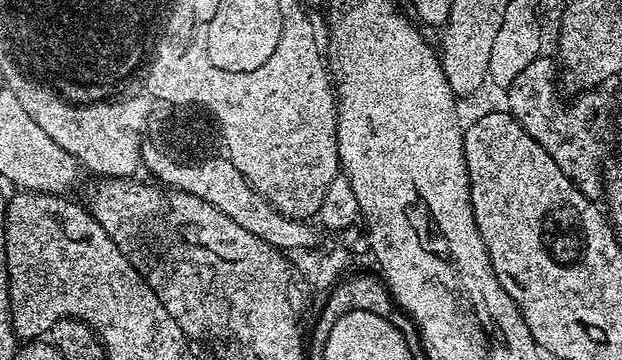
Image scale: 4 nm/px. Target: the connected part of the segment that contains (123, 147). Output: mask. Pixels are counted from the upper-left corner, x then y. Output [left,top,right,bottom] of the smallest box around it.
[47,96,151,177]

